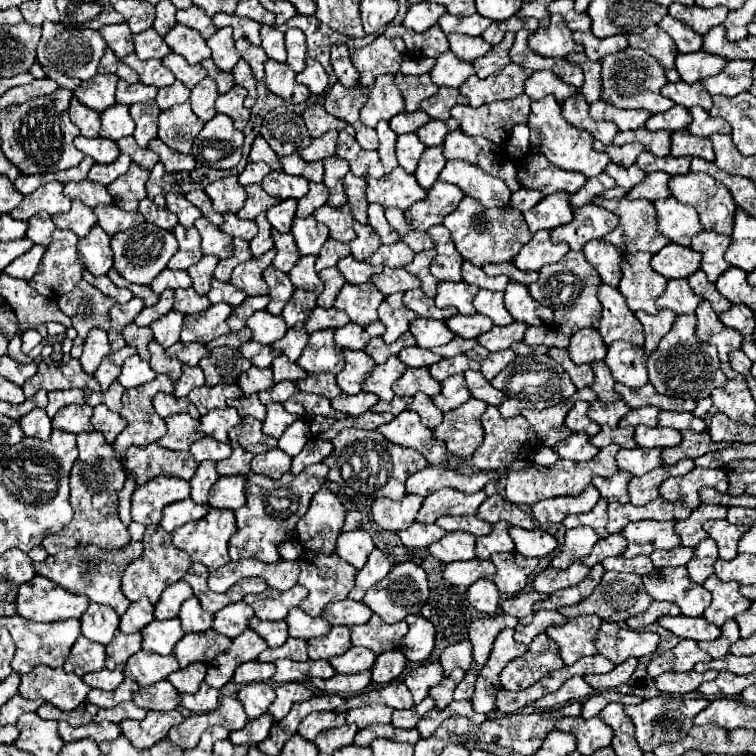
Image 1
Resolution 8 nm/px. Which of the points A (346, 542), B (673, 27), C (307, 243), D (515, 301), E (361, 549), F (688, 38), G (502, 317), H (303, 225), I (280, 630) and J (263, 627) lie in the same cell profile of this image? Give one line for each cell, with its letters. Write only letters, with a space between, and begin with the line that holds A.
A E
B F
C H
D
G
I J

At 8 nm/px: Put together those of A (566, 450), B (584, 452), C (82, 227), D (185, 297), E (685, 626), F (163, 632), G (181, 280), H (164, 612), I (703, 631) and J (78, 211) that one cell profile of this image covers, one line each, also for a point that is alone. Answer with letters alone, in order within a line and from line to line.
A B
C J
D
E I
F
G
H

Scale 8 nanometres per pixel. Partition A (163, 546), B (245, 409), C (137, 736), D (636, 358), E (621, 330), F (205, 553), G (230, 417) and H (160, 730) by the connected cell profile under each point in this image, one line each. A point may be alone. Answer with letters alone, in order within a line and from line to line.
A
B
C H
D
E
F
G

